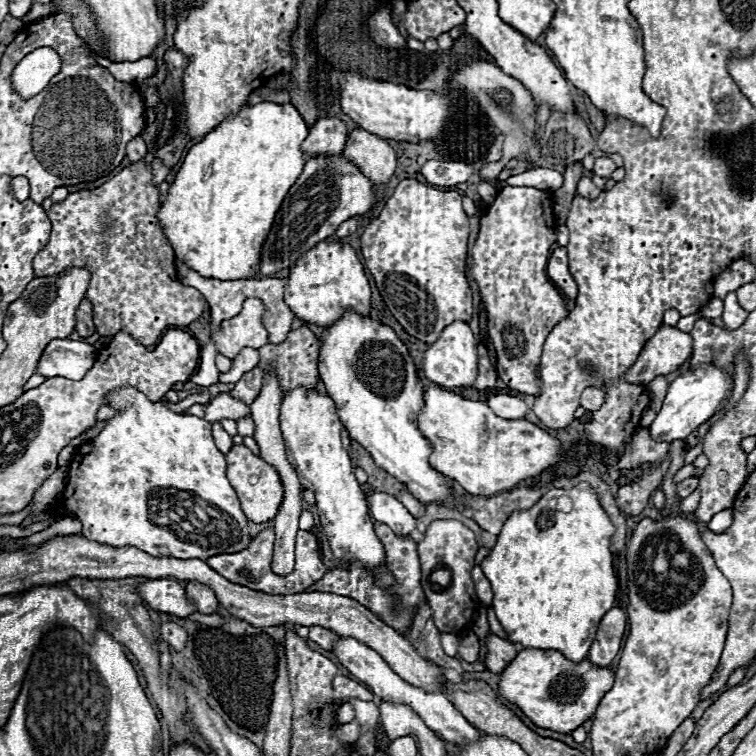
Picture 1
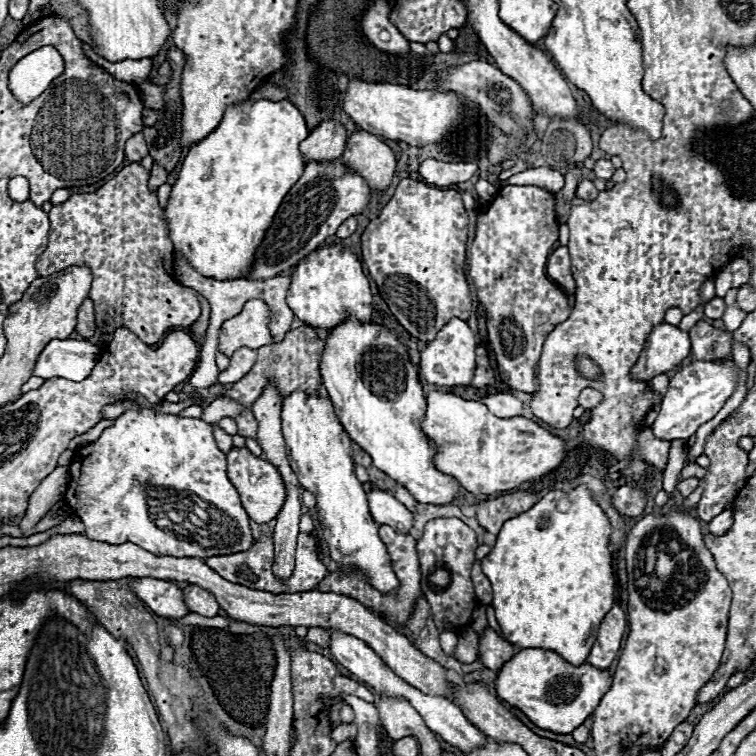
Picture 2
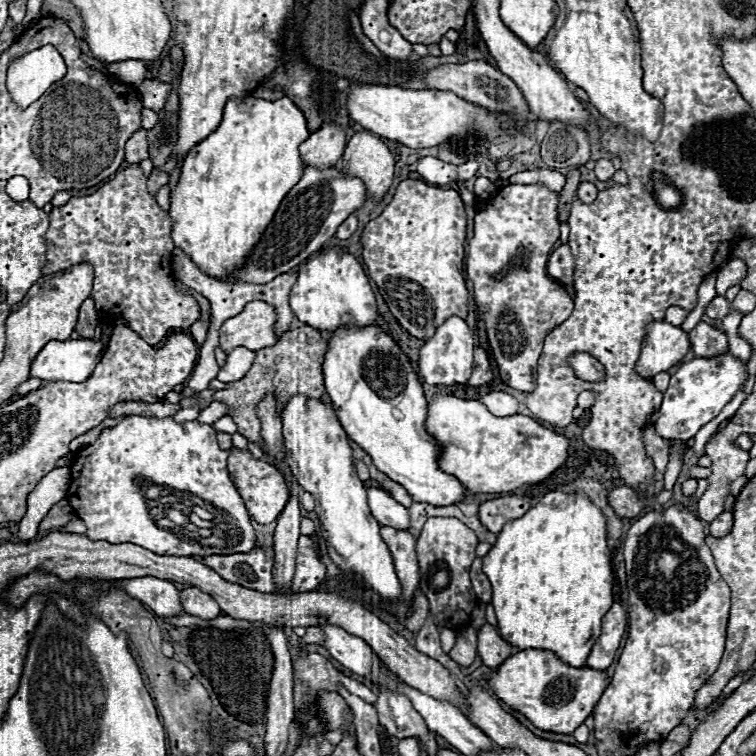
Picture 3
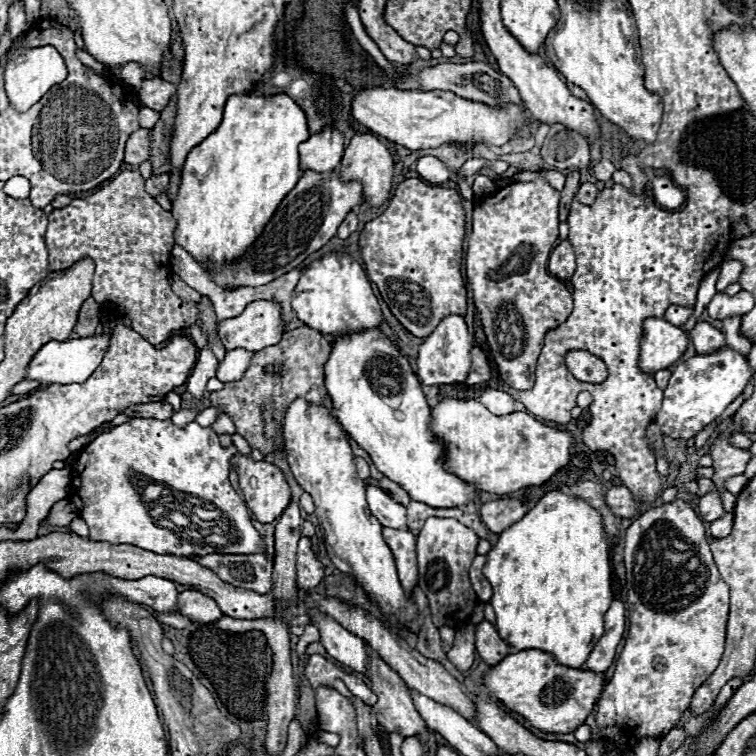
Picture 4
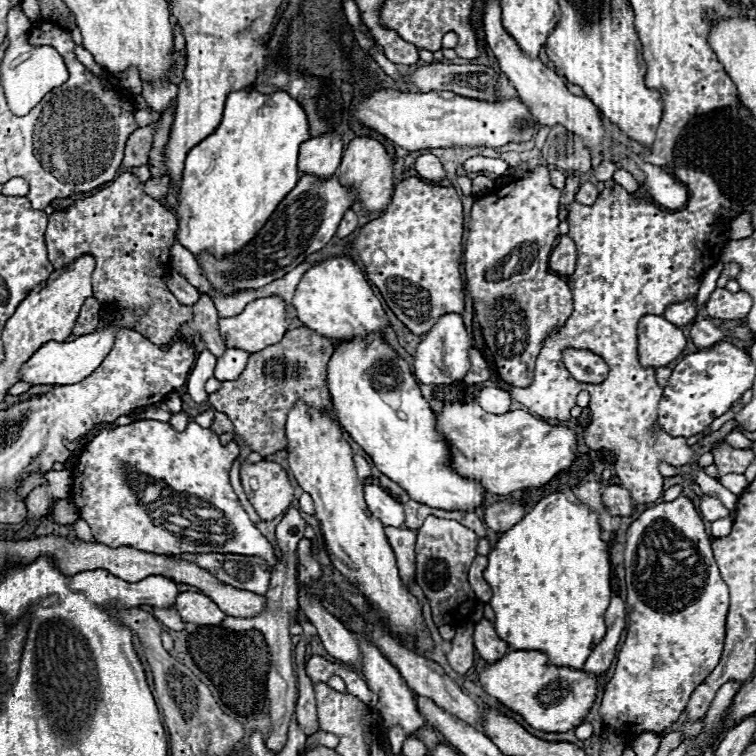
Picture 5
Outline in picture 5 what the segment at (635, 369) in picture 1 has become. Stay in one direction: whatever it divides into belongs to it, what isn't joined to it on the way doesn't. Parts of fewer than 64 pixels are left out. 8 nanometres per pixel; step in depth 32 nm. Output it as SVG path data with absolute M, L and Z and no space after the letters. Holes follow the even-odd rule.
M644 316L638 334L640 364L644 368L662 368L676 360L686 348L682 330L662 316Z

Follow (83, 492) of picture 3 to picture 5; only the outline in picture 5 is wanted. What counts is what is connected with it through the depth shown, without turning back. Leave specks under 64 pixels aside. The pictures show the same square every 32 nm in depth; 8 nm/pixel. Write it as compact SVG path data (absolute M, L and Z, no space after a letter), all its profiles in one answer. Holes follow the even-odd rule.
M160 420L102 428L82 448L72 478L72 502L88 522L92 538L108 546L134 546L166 556L208 552L262 556L276 566L272 546L254 528L230 486L228 472L236 456L236 442L222 446L218 434L196 422L182 432Z

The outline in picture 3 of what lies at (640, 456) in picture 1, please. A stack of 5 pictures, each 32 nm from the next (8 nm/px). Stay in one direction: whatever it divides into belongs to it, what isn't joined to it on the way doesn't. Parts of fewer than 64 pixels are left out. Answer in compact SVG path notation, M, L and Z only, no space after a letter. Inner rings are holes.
M648 426L642 434L642 442L644 442L644 450L648 454L648 458L654 462L656 470L662 474L666 470L668 464L668 442L660 436L656 436L654 426Z

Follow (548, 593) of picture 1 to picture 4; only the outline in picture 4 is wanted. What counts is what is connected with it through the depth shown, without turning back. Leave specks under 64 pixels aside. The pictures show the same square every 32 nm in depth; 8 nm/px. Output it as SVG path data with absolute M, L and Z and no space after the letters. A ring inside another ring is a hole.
M548 492L522 520L510 524L498 538L496 546L486 554L486 566L484 566L484 576L488 578L488 582L492 584L494 596L490 600L490 604L494 606L496 612L496 630L500 634L502 640L506 640L510 646L514 646L516 650L544 650L550 652L560 664L570 666L570 668L582 668L588 654L592 652L594 644L600 640L600 636L604 634L604 614L610 608L612 602L612 568L610 568L610 550L608 544L604 540L604 524L602 524L602 516L596 508L592 508L586 500L582 498L570 498L562 492Z

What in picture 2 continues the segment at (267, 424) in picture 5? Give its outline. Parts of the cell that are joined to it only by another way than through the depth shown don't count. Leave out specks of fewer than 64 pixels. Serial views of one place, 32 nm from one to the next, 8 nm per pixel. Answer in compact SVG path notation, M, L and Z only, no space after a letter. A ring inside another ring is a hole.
M300 326L296 330L290 330L286 334L286 338L278 344L266 344L258 350L258 360L256 360L256 366L238 382L232 384L230 390L222 392L222 396L228 396L240 404L246 406L246 412L240 414L236 418L236 424L238 424L238 434L240 436L248 436L248 438L256 438L256 430L258 430L258 424L254 420L254 414L252 414L252 404L260 398L264 386L274 380L280 394L282 396L288 396L296 390L304 390L308 394L320 394L320 370L318 370L318 364L320 364L320 354L324 350L324 340L318 338L318 334L310 328L310 326Z

